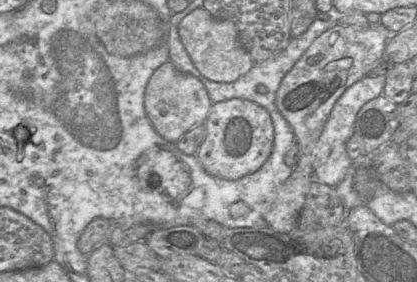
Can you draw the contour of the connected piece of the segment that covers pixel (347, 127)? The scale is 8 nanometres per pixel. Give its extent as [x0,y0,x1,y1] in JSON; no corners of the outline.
[312,75,385,188]

